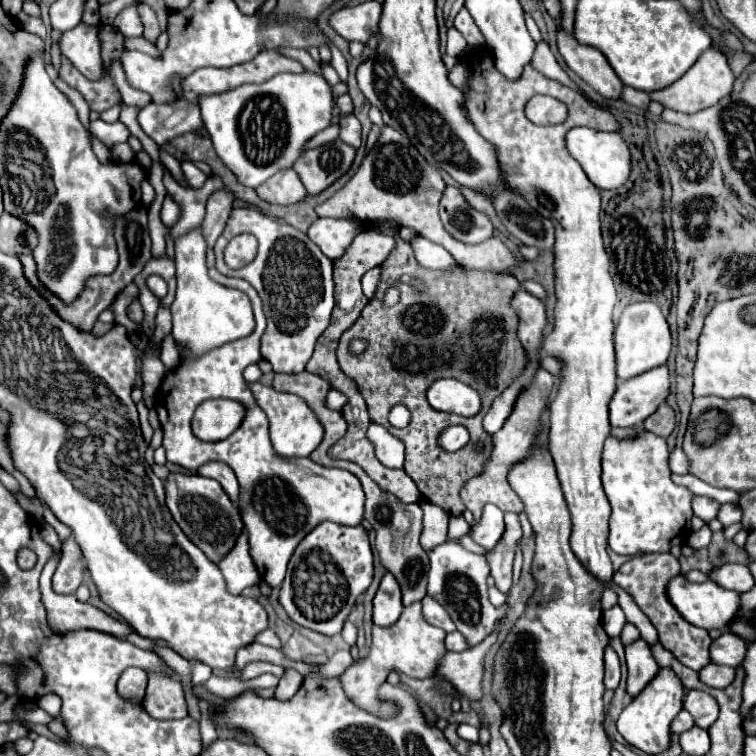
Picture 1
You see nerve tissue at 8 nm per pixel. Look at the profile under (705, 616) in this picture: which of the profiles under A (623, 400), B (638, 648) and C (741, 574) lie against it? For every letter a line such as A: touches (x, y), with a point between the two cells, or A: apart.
A: apart
B: apart
C: touches (723, 587)

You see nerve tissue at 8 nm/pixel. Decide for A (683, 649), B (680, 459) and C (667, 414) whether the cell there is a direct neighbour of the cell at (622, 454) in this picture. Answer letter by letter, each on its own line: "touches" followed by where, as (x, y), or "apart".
A: touches (648, 553)
B: touches (667, 463)
C: touches (653, 433)

